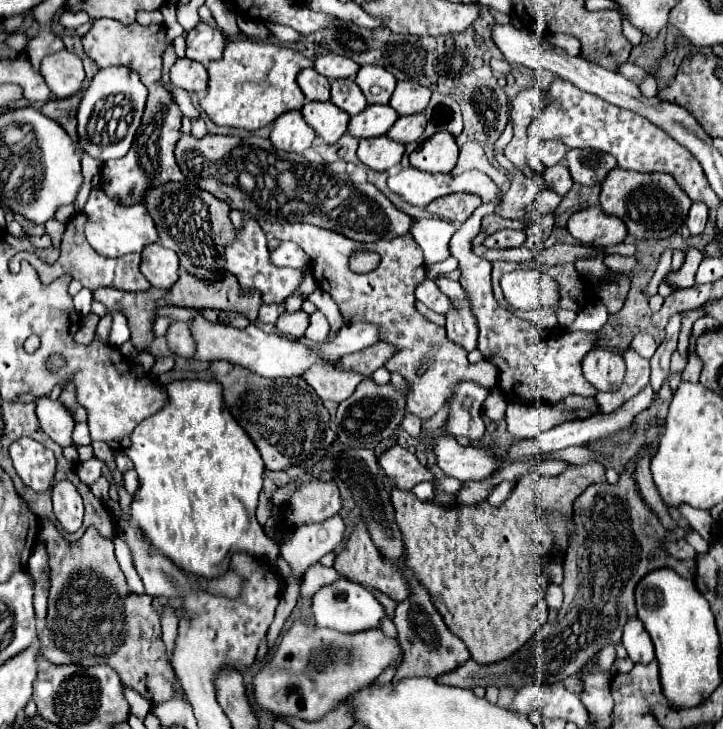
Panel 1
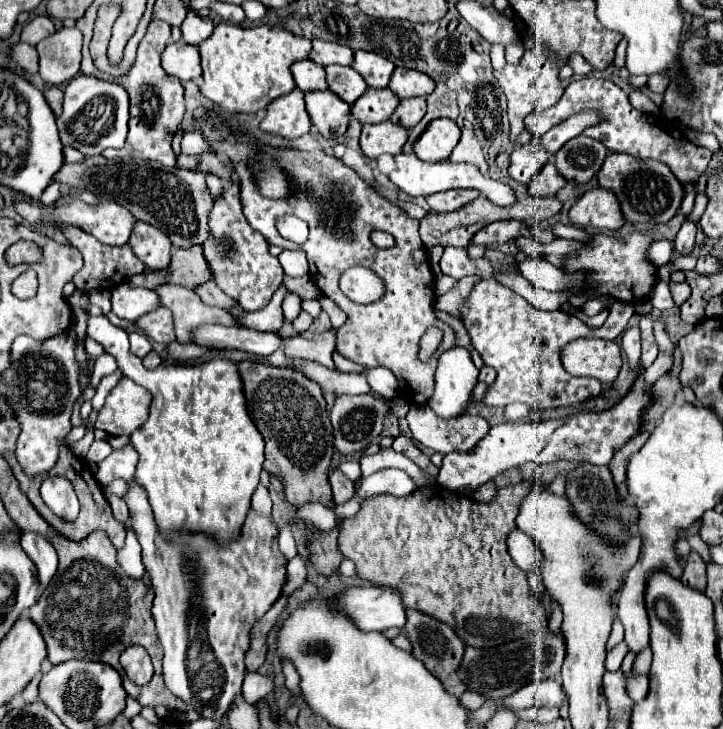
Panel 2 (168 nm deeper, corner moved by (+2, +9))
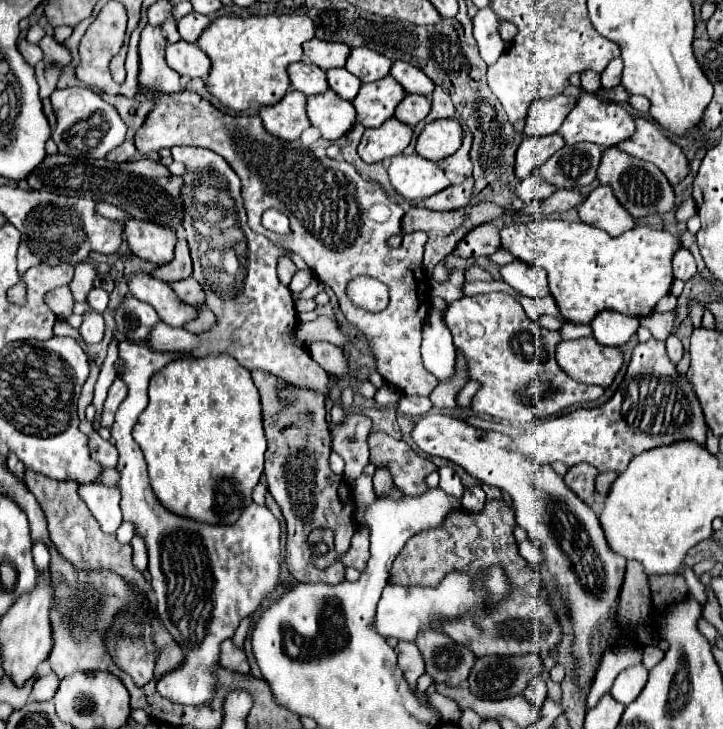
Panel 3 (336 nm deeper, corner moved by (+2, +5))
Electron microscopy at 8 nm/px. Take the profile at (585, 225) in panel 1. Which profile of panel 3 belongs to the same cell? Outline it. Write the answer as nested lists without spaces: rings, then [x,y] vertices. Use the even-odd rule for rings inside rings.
[[[606,185],[596,187],[584,199],[584,203],[578,207],[578,215],[582,223],[604,229],[612,237],[618,237],[636,225],[634,217],[618,203],[612,189]]]

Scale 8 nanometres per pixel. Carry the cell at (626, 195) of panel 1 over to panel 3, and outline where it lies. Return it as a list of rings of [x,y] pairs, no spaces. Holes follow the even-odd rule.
[[[610,147],[608,151],[602,153],[602,161],[598,167],[598,179],[602,185],[608,185],[614,189],[616,199],[620,201],[620,205],[634,217],[646,217],[646,215],[664,215],[668,211],[676,209],[676,195],[674,189],[670,185],[670,181],[666,181],[666,175],[662,171],[656,169],[656,165],[650,165],[648,161],[642,159],[634,159],[632,155]]]

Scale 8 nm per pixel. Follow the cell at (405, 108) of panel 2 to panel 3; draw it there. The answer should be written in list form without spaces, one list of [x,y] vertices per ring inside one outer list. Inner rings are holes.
[[[406,95],[406,97],[398,103],[394,117],[396,117],[398,121],[402,121],[402,123],[414,127],[414,125],[418,125],[418,123],[428,115],[430,107],[432,107],[432,103],[430,103],[428,97],[424,97],[424,95]]]

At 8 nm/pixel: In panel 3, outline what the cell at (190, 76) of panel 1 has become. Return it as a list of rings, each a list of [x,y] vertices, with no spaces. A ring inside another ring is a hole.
[[[178,41],[166,47],[166,63],[178,75],[186,75],[190,79],[206,77],[210,71],[208,55],[194,43]]]

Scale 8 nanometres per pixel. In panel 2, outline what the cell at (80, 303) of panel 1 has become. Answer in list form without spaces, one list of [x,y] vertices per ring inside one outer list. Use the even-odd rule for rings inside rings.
[[[106,317],[88,319],[88,335],[96,339],[106,353],[110,353],[122,375],[130,377],[138,385],[152,393],[152,403],[148,409],[148,421],[136,429],[130,439],[140,455],[136,481],[146,489],[156,525],[164,535],[172,531],[188,529],[198,533],[208,533],[218,541],[228,541],[240,533],[240,527],[250,509],[250,497],[260,481],[260,471],[265,460],[265,441],[246,409],[246,397],[242,389],[242,377],[238,373],[238,363],[230,359],[210,359],[198,365],[168,365],[162,363],[148,371],[140,357],[128,351],[128,335],[124,329],[114,327]]]

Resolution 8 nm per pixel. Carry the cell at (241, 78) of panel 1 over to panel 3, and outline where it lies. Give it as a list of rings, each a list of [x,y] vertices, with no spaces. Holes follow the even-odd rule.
[[[268,15],[268,17],[248,17],[248,19],[218,17],[216,21],[212,21],[206,27],[206,31],[198,39],[198,47],[212,61],[212,69],[210,69],[206,87],[224,107],[228,107],[236,113],[274,105],[286,95],[286,91],[290,87],[286,67],[290,63],[296,63],[302,59],[302,43],[312,37],[314,37],[314,25],[312,25],[310,17],[306,17],[306,15]]]

